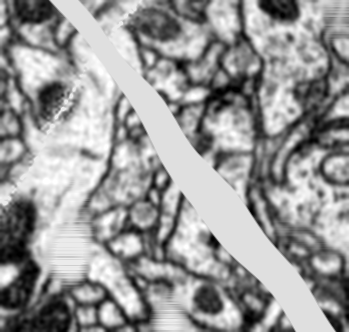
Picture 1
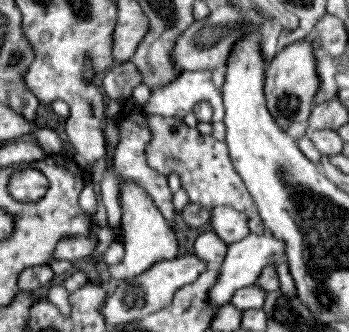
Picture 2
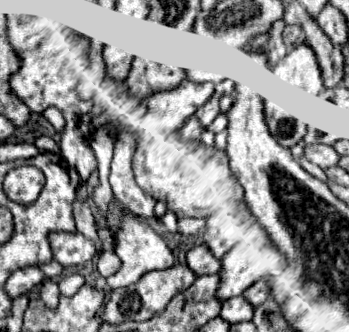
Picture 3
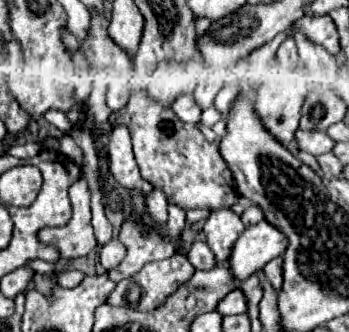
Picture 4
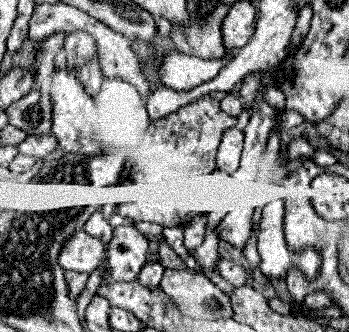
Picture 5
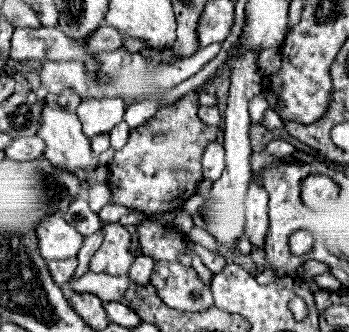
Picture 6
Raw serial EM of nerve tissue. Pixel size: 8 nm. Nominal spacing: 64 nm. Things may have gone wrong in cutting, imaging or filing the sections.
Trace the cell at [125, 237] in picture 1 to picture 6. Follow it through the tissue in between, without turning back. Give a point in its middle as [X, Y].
[142, 268]

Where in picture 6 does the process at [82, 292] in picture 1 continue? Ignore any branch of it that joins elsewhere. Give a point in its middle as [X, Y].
[121, 315]

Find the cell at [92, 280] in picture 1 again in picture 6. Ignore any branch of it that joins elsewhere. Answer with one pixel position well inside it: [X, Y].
[56, 239]

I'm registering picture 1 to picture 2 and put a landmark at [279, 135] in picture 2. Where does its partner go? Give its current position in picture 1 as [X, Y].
[69, 130]

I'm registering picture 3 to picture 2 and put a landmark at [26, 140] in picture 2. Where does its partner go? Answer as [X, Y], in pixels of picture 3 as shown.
[21, 139]

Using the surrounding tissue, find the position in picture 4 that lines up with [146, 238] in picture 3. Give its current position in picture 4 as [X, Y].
[149, 224]

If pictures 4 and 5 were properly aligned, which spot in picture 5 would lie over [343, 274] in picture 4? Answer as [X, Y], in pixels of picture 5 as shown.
[6, 288]

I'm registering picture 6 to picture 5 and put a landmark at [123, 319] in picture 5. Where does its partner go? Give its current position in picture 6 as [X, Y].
[109, 310]

